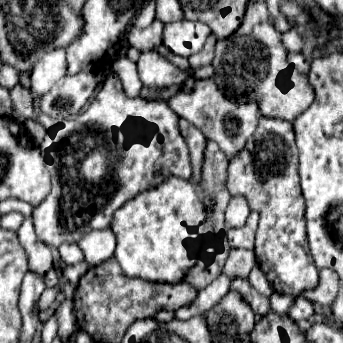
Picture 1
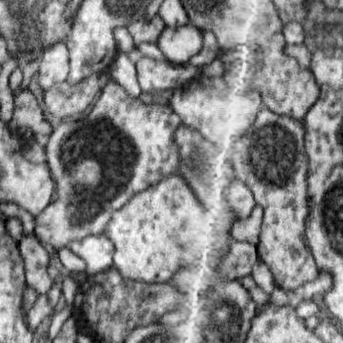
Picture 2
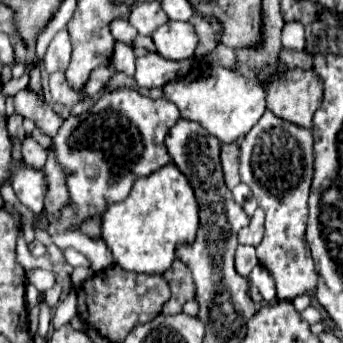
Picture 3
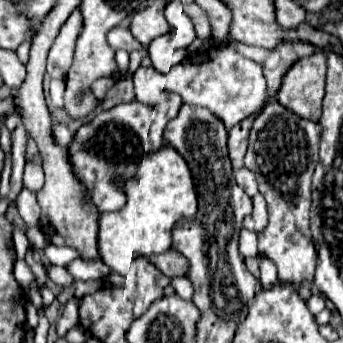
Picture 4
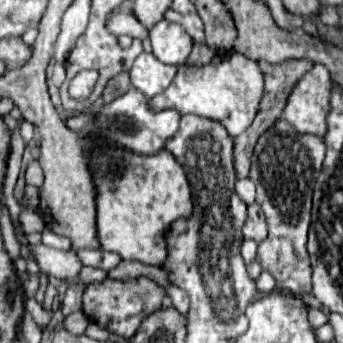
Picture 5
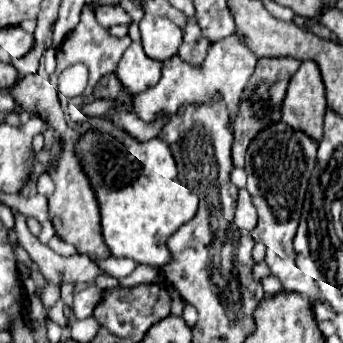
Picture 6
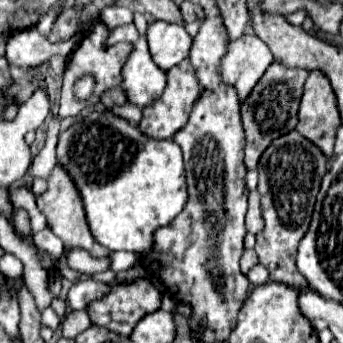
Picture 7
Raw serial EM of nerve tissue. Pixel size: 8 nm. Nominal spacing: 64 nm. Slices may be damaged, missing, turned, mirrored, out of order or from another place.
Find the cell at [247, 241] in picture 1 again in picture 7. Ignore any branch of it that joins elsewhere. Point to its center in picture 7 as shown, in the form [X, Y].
[255, 224]

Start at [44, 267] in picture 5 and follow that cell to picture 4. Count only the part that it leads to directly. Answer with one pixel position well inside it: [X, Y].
[60, 275]

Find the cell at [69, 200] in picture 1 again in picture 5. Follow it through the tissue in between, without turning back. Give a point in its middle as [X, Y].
[128, 121]

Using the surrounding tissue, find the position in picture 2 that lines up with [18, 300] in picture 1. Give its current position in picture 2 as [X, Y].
[17, 305]

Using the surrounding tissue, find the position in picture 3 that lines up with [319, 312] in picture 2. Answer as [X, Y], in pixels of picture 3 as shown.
[318, 317]

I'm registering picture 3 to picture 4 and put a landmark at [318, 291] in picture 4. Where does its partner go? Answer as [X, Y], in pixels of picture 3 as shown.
[317, 303]

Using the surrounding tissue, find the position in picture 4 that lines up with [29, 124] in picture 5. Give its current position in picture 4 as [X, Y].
[28, 136]

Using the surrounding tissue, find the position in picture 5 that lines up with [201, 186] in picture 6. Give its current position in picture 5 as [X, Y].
[210, 192]

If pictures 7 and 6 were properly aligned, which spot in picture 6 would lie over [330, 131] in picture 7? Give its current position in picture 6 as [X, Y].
[321, 125]

